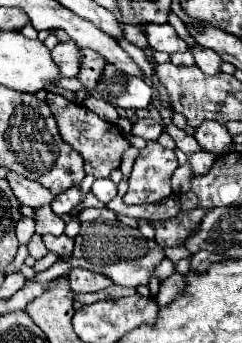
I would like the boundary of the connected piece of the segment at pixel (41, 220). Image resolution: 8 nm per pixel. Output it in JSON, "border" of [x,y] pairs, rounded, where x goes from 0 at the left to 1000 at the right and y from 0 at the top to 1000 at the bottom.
{"border":[[[174,601],[174,612],[149,612],[149,682],[215,682],[248,688],[264,682],[264,641],[215,618],[207,601]]]}

